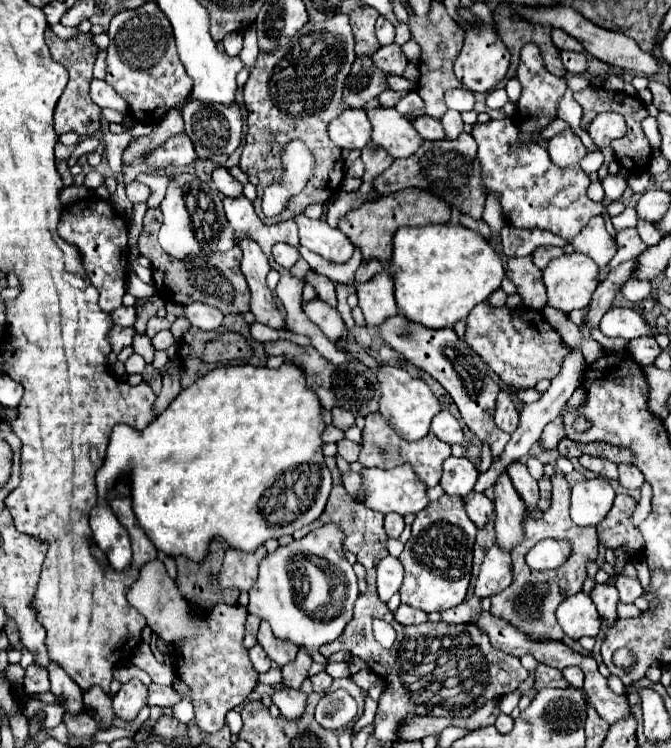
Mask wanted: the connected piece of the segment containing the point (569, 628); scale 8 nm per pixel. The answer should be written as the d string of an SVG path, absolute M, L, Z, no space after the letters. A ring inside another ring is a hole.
M578 592L570 598L566 598L558 610L556 610L558 622L564 628L564 632L578 640L582 636L596 636L602 626L602 618L592 602L592 598L584 592Z

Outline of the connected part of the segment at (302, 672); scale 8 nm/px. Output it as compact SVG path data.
M300 650L296 660L286 664L282 668L282 674L284 674L284 686L288 688L300 688L302 682L308 678L308 670L310 670L310 664L312 664L312 658L310 654L306 654L306 650Z

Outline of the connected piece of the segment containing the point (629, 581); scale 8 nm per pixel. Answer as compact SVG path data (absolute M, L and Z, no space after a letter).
M618 576L616 580L616 588L620 592L620 600L632 604L638 596L644 594L644 588L640 584L638 578L630 578L630 576Z

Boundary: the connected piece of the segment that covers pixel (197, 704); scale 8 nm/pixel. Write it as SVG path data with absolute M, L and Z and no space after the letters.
M160 560L142 566L140 576L130 586L126 598L164 642L174 644L176 676L190 688L196 724L204 732L218 732L224 726L226 712L244 704L257 685L258 672L244 648L248 610L240 604L218 604L206 618L194 618L190 606L186 606L186 598L178 594L178 584L166 574L166 566Z

